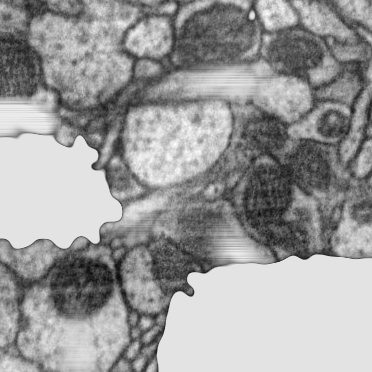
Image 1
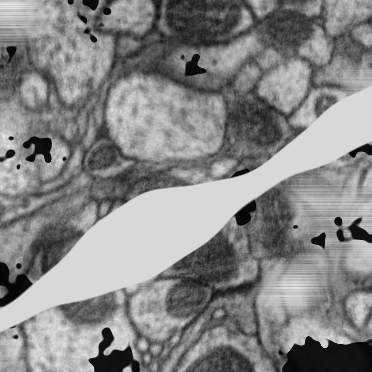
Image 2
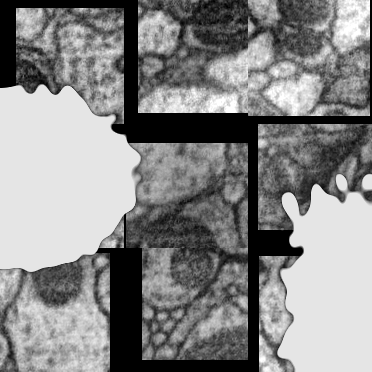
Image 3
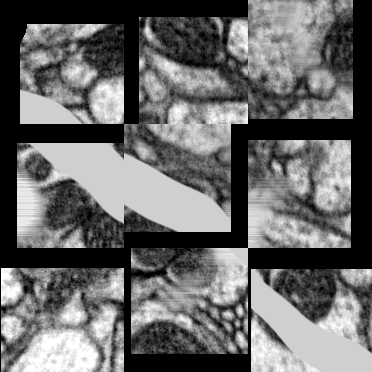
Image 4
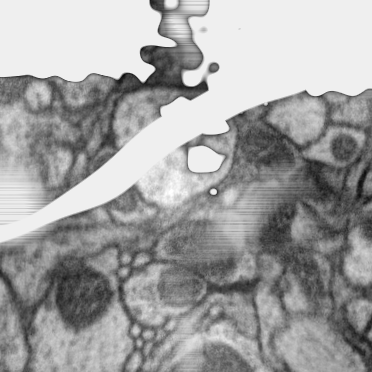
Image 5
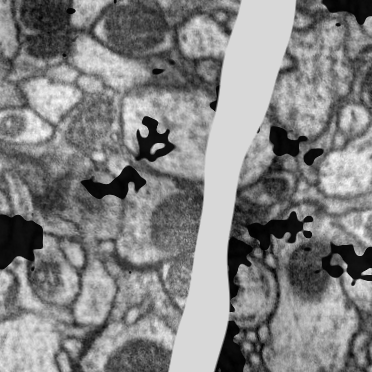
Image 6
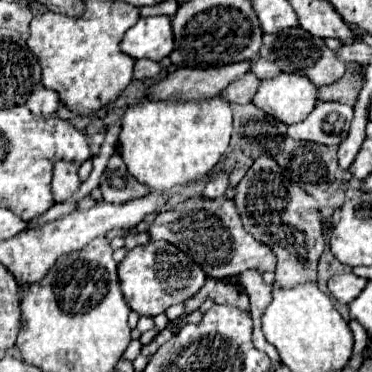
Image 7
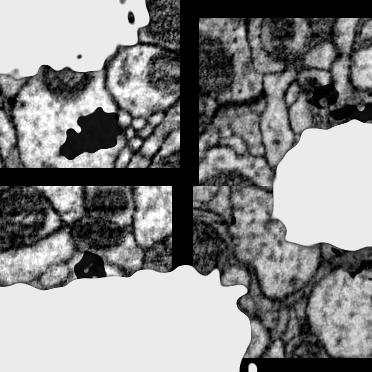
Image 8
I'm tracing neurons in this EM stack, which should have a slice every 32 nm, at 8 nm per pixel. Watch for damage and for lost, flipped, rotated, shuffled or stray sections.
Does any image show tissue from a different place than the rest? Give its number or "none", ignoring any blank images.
none

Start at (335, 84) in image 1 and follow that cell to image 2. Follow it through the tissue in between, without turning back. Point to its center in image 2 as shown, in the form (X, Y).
(341, 71)

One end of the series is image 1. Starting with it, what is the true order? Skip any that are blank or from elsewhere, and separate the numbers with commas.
1, 7, 4, 5, 2, 8, 3, 6

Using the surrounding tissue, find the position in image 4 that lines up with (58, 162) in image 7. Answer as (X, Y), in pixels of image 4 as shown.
(303, 161)

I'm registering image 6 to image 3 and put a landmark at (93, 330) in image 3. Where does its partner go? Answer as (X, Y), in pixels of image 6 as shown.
(281, 329)

